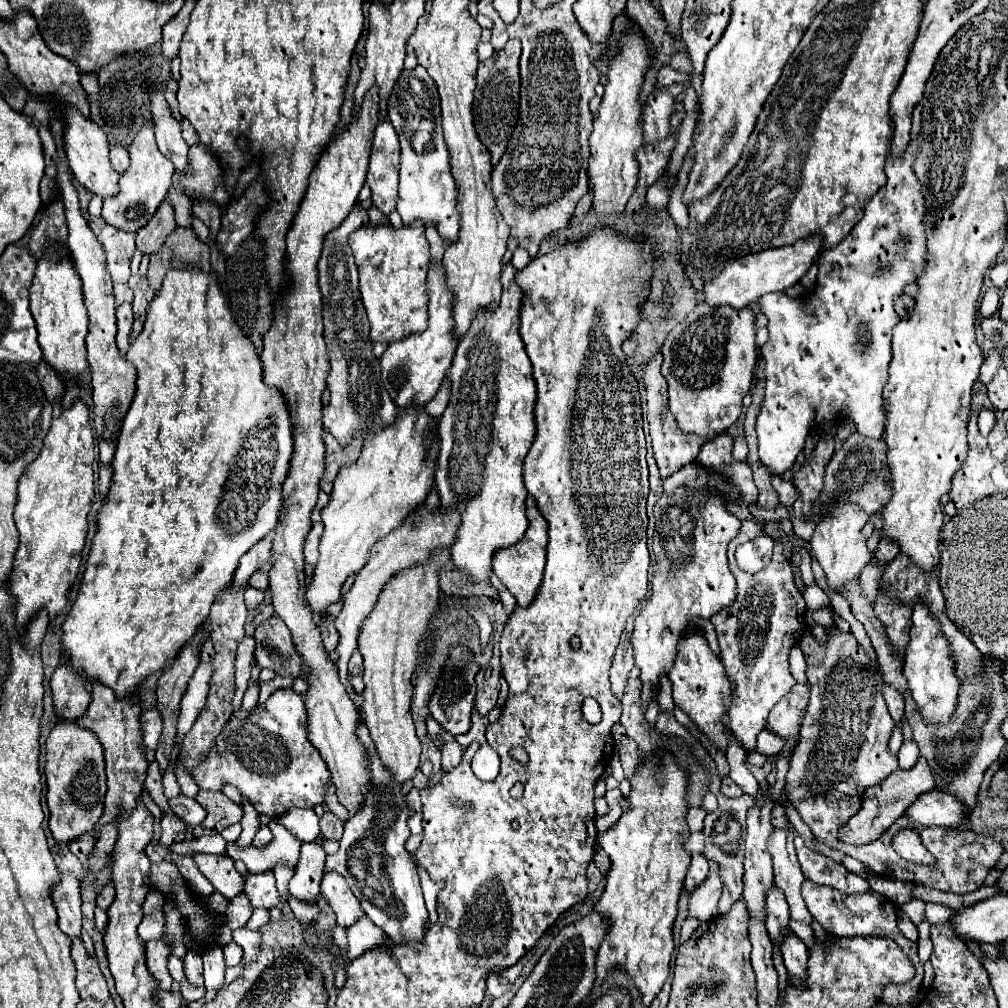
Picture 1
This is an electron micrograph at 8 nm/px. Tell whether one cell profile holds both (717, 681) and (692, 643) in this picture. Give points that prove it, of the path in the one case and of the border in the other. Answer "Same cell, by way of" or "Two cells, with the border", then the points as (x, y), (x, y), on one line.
Same cell, by way of (703, 658)

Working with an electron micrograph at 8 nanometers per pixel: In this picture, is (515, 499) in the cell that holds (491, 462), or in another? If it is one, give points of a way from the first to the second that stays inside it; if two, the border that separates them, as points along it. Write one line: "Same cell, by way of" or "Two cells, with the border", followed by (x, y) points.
Same cell, by way of (498, 479), (521, 495)

